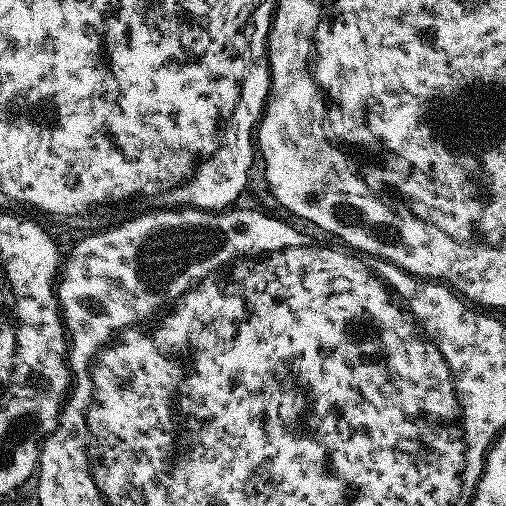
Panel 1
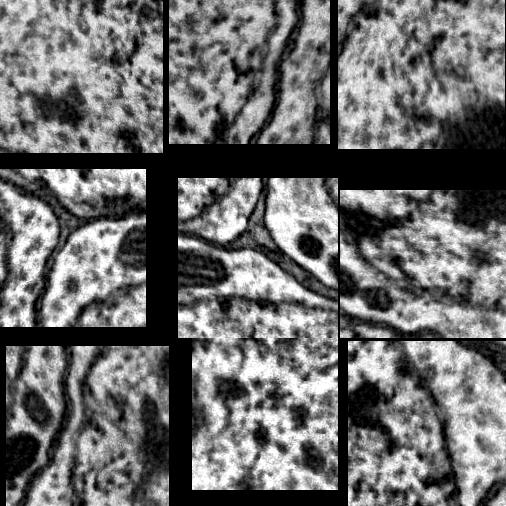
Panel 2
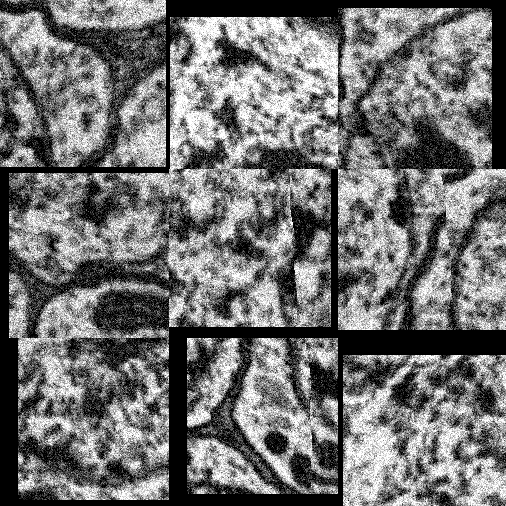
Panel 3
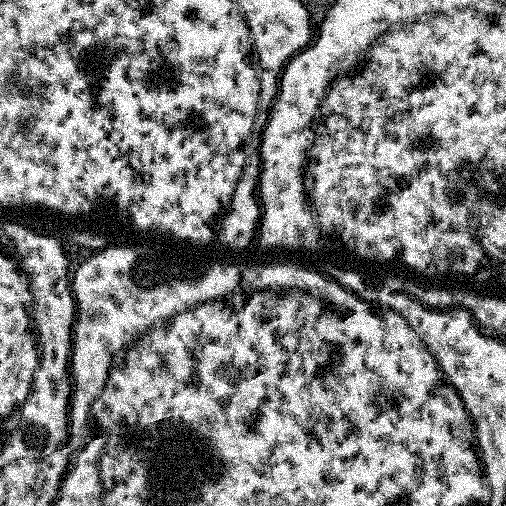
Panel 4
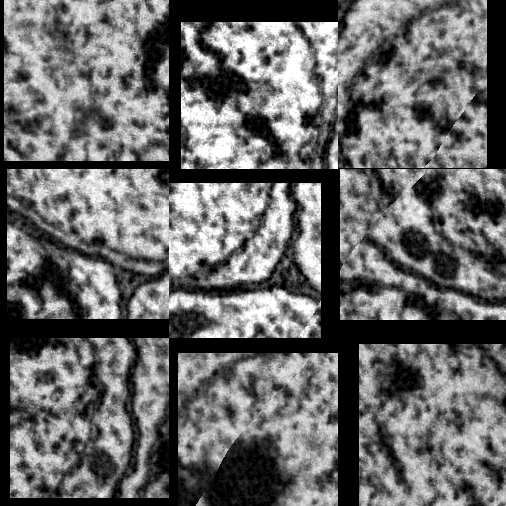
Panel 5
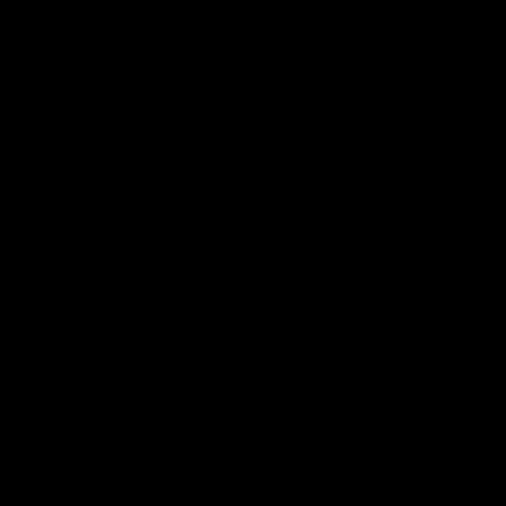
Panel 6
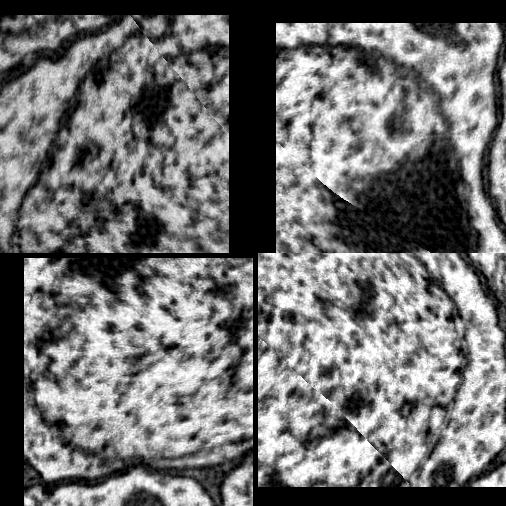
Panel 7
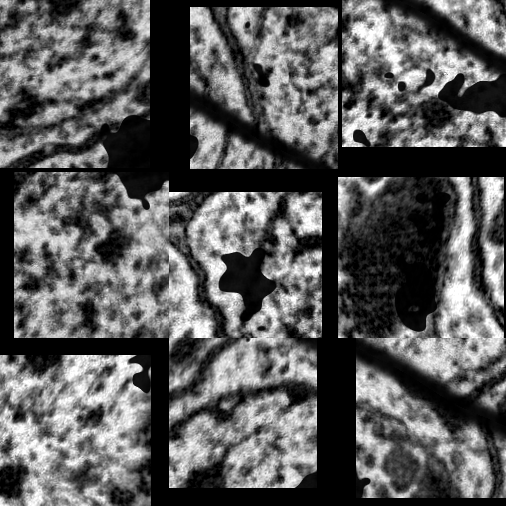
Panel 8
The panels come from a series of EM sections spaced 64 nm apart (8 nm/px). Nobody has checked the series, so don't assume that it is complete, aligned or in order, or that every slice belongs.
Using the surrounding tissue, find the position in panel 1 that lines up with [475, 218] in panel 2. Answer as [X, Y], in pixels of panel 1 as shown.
[467, 141]

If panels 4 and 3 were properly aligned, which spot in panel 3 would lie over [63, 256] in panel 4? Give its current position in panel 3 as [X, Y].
[28, 292]

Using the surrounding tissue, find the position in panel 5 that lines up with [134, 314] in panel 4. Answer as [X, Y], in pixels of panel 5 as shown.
[191, 370]

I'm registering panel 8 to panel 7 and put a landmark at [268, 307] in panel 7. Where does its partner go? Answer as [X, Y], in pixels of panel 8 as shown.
[346, 34]

